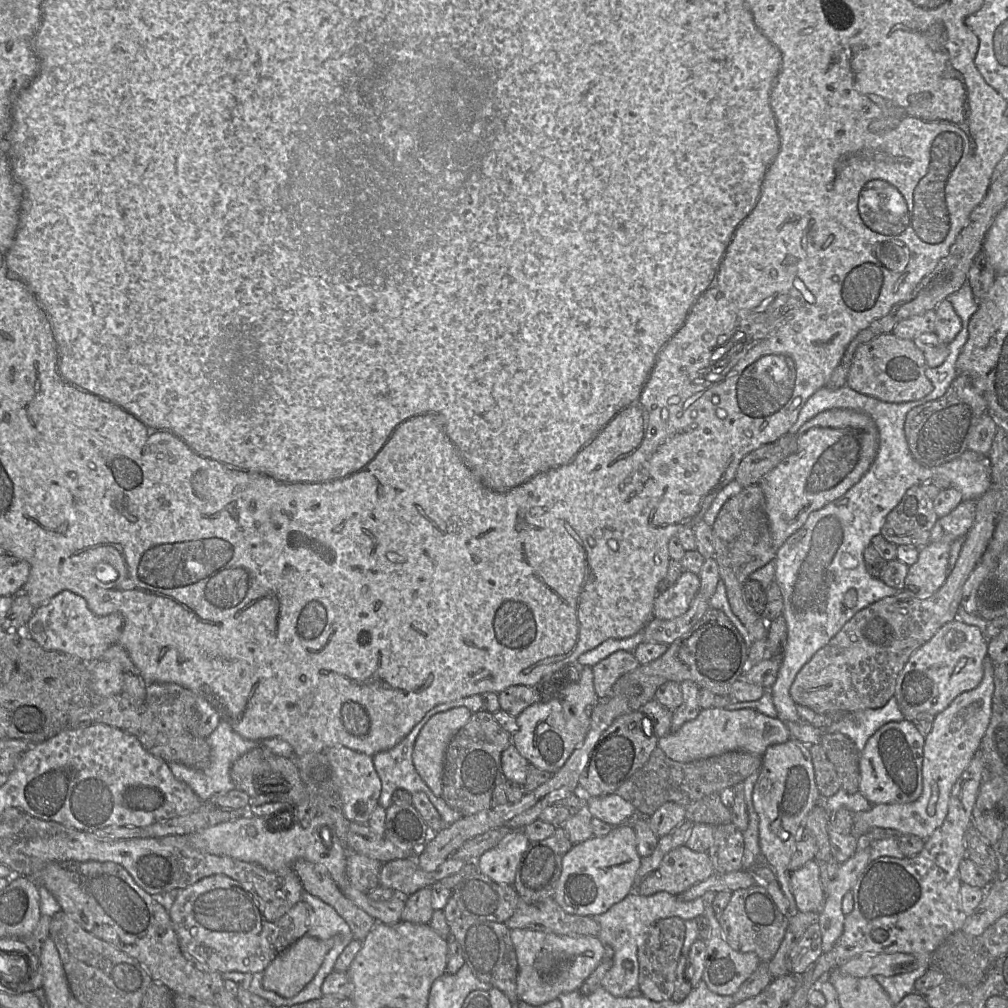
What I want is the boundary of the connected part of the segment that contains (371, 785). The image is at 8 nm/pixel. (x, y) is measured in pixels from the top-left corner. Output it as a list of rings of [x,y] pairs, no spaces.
[[[332,746],[326,756],[334,774],[337,794],[342,802],[343,813],[349,821],[367,824],[374,808],[379,804],[382,783],[372,756],[354,751],[346,746]]]

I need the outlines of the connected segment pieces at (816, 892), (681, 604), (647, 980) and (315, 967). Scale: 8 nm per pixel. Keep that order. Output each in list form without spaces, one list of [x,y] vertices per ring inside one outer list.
[[[815,859],[790,873],[790,890],[799,911],[820,913],[825,900],[825,891]]]
[[[684,570],[672,586],[657,594],[654,618],[671,620],[686,613],[699,591],[700,582],[699,575]]]
[[[671,916],[653,922],[648,931],[640,937],[638,946],[639,978],[641,993],[654,1001],[671,999],[676,979],[676,969],[681,956],[687,931],[687,922]]]
[[[305,934],[268,965],[262,986],[286,998],[296,996],[313,979],[333,946],[333,938],[321,940]]]

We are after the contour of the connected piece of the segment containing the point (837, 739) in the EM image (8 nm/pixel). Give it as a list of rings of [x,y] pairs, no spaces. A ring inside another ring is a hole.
[[[824,733],[821,745],[829,761],[834,765],[841,782],[841,789],[849,794],[859,791],[860,751],[855,743],[842,733]]]

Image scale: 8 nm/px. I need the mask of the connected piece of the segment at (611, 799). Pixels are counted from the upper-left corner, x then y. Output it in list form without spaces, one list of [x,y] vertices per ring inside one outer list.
[[[614,793],[602,797],[587,796],[585,811],[614,827],[630,823],[636,816],[637,810],[630,802]]]

